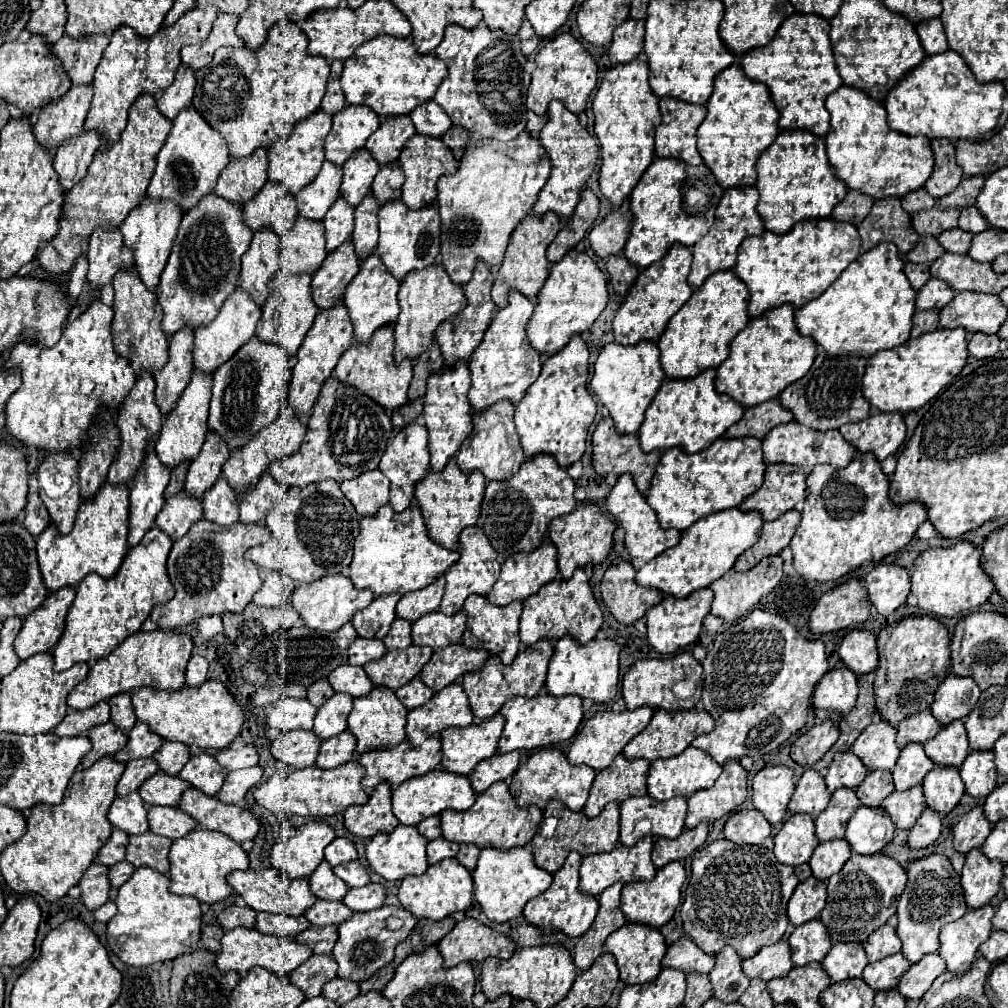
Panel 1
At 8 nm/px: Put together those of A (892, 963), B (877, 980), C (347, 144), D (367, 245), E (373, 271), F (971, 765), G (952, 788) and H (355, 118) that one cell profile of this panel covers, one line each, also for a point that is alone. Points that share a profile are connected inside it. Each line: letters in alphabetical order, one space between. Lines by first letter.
A B
C H
D
E
F
G

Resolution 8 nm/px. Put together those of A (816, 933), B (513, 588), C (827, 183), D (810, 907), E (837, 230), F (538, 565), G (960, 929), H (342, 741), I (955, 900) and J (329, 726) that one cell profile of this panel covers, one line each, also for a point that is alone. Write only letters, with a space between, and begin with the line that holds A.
A
B F
C
D
E
G
H
I
J

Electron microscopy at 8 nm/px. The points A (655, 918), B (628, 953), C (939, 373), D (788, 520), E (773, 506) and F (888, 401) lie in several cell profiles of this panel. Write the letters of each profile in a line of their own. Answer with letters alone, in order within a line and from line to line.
A
B
C F
D
E

